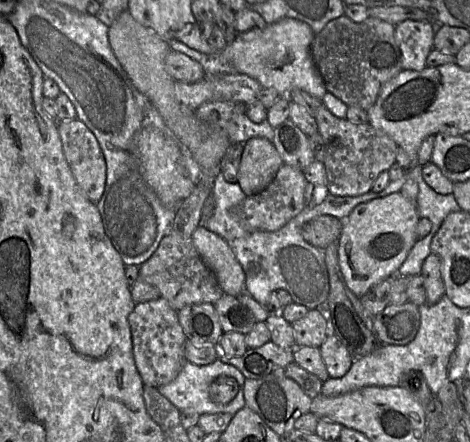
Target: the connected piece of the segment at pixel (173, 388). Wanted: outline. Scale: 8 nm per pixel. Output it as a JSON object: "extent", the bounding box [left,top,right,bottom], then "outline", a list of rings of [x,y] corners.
{"extent":[157,358,246,415],"outline":[[[220,358],[208,365],[196,365],[186,361],[170,383],[157,389],[179,411],[198,415],[218,413],[221,404],[211,400],[209,386],[219,376],[233,377],[238,388],[243,388],[246,380],[237,368],[224,363]]]}

